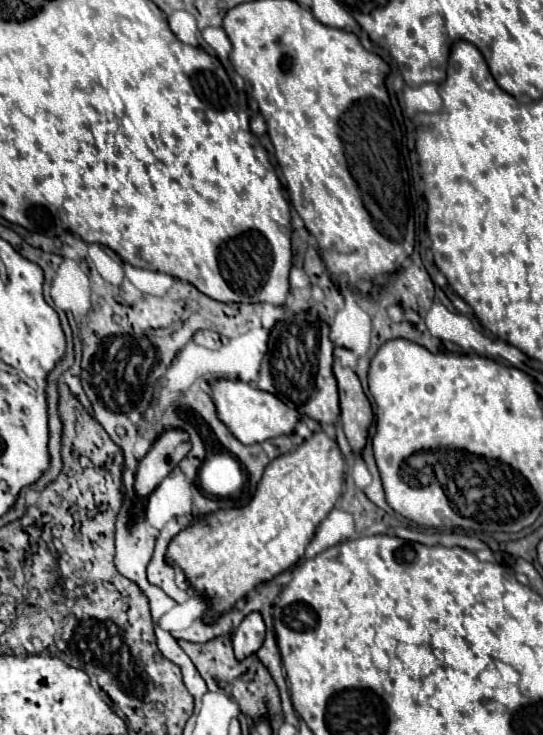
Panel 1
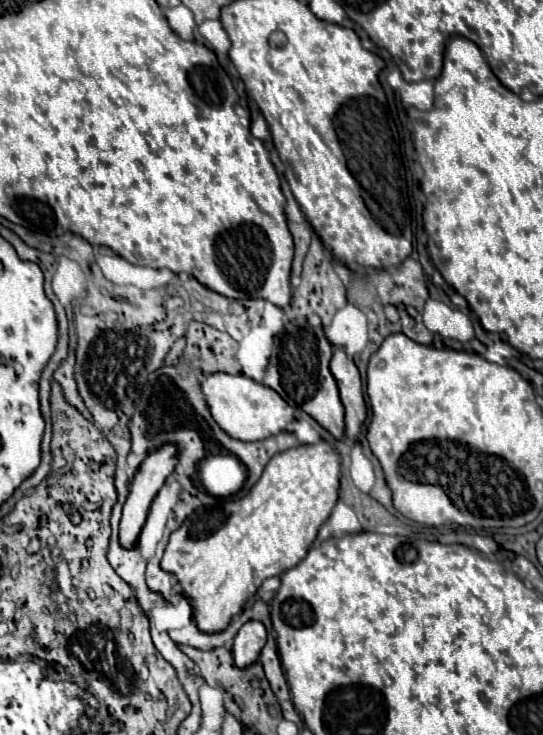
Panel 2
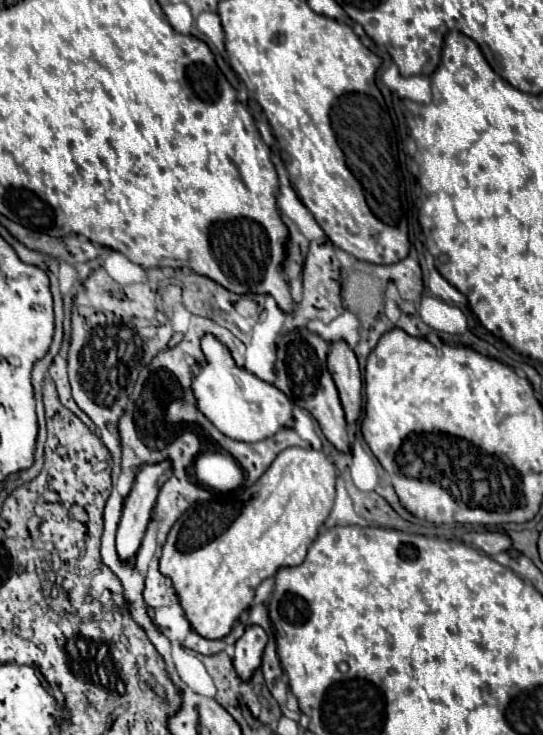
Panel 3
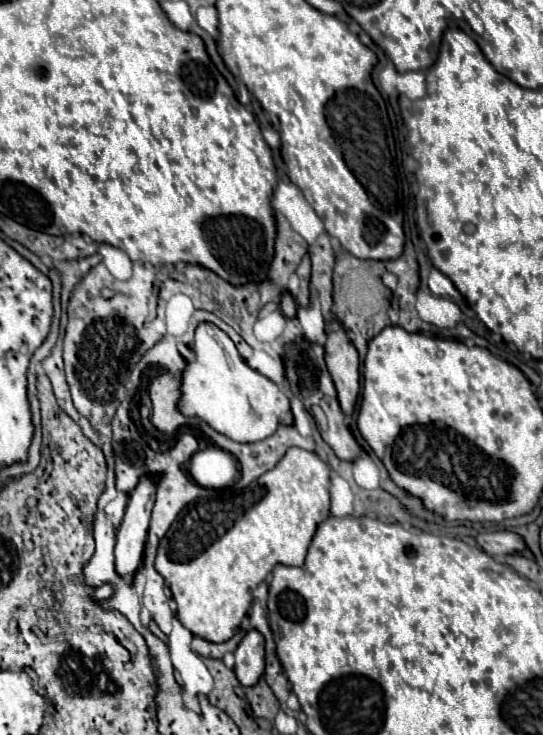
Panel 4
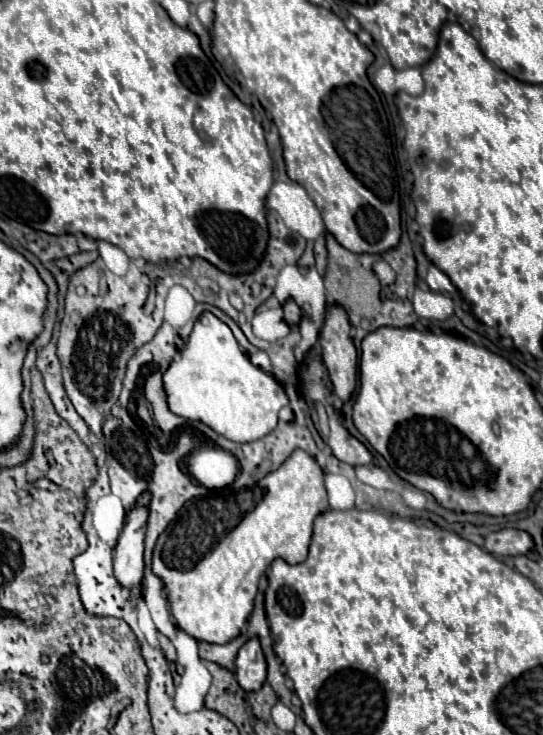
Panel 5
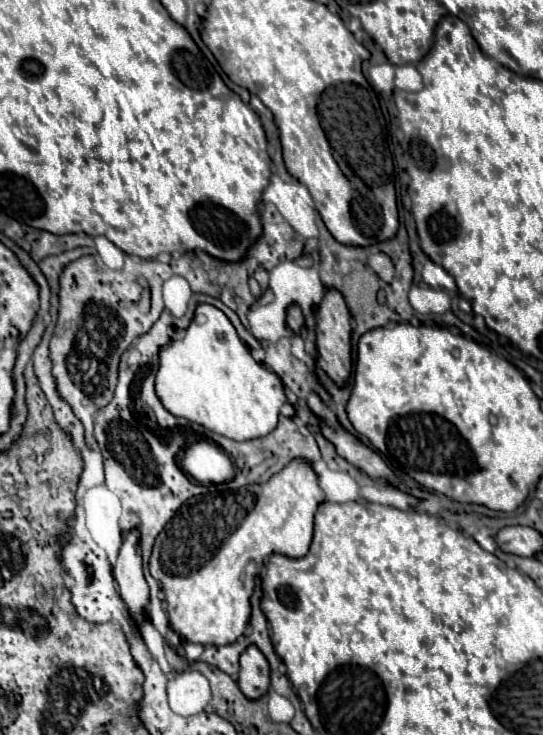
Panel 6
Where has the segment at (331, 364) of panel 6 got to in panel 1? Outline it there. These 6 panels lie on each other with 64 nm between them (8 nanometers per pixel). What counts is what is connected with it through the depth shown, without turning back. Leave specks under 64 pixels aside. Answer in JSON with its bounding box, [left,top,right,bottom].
[334,360,374,454]

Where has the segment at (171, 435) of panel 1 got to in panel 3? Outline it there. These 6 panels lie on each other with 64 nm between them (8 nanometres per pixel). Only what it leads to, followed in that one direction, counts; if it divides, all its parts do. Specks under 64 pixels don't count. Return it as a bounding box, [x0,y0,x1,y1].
[116,460,172,560]

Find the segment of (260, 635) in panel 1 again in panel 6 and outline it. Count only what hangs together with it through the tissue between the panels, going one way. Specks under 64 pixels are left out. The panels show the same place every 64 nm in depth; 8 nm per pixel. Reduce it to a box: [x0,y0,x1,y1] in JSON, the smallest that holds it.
[238,644,270,698]

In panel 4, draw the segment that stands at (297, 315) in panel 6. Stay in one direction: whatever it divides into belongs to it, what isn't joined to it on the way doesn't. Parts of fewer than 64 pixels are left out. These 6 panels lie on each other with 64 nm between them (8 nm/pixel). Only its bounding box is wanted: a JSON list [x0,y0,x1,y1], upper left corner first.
[280,292,296,318]

